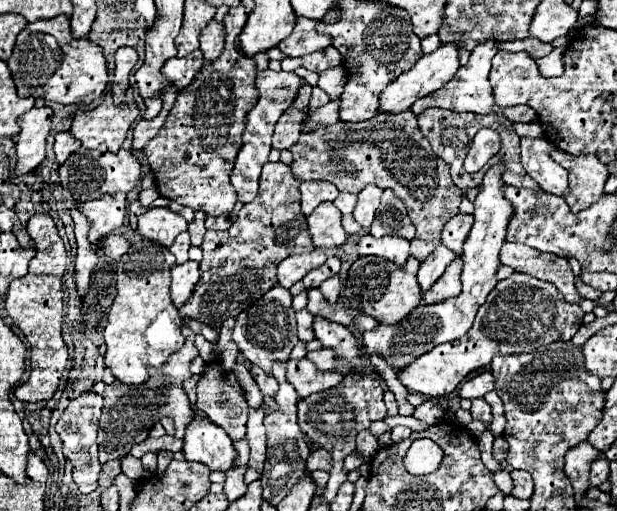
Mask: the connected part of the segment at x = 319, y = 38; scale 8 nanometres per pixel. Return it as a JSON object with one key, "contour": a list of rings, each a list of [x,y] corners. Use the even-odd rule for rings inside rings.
{"contour":[[[297,17],[297,25],[293,33],[277,47],[287,57],[301,57],[301,55],[331,47],[331,37],[327,37],[325,33],[319,33],[317,31],[319,25],[321,21],[309,21],[307,17]]]}

